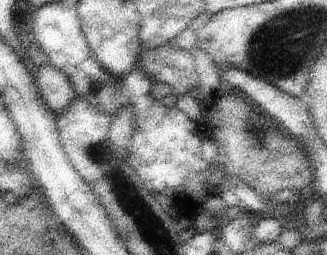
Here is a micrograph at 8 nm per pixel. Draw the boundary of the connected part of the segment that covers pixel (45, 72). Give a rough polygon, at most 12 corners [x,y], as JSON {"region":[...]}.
{"region":[[55,65],[37,66],[35,81],[44,102],[62,116],[77,95]]}

